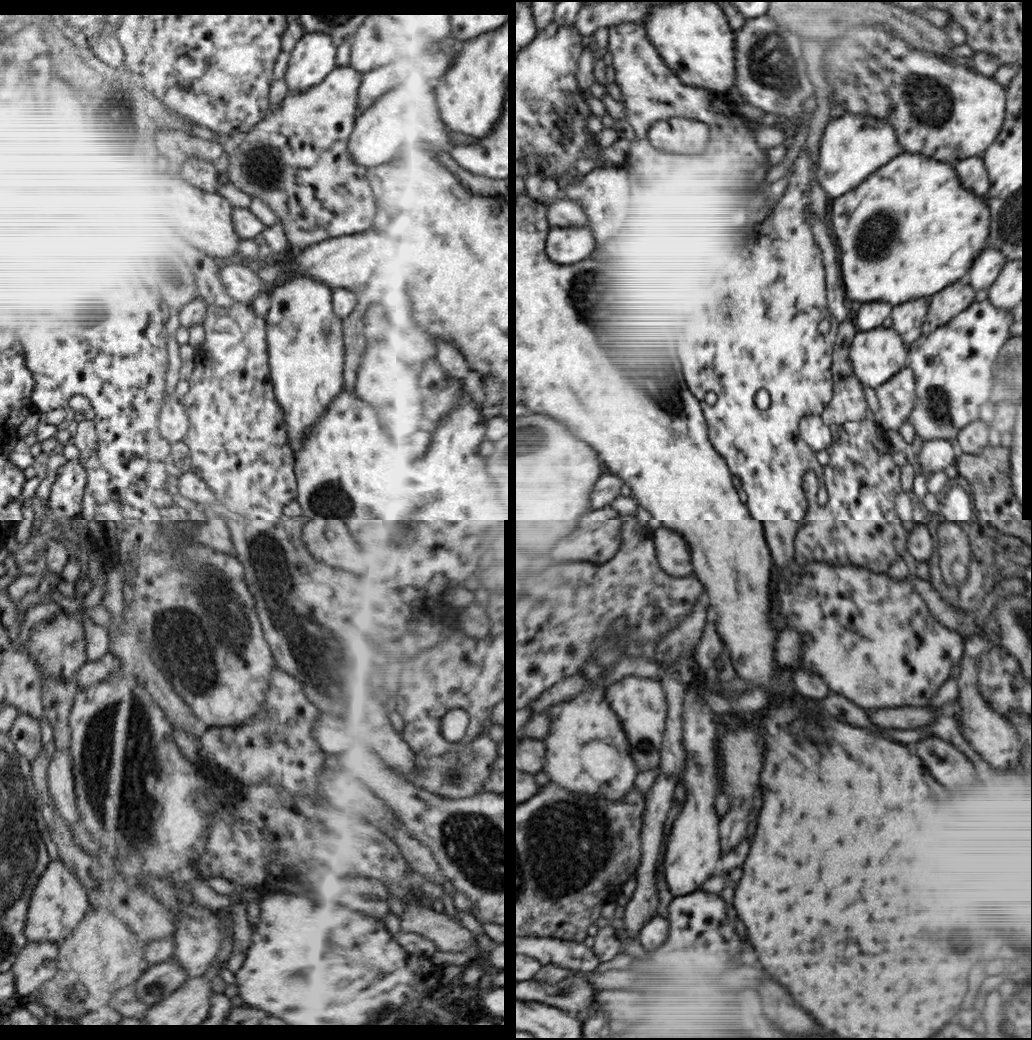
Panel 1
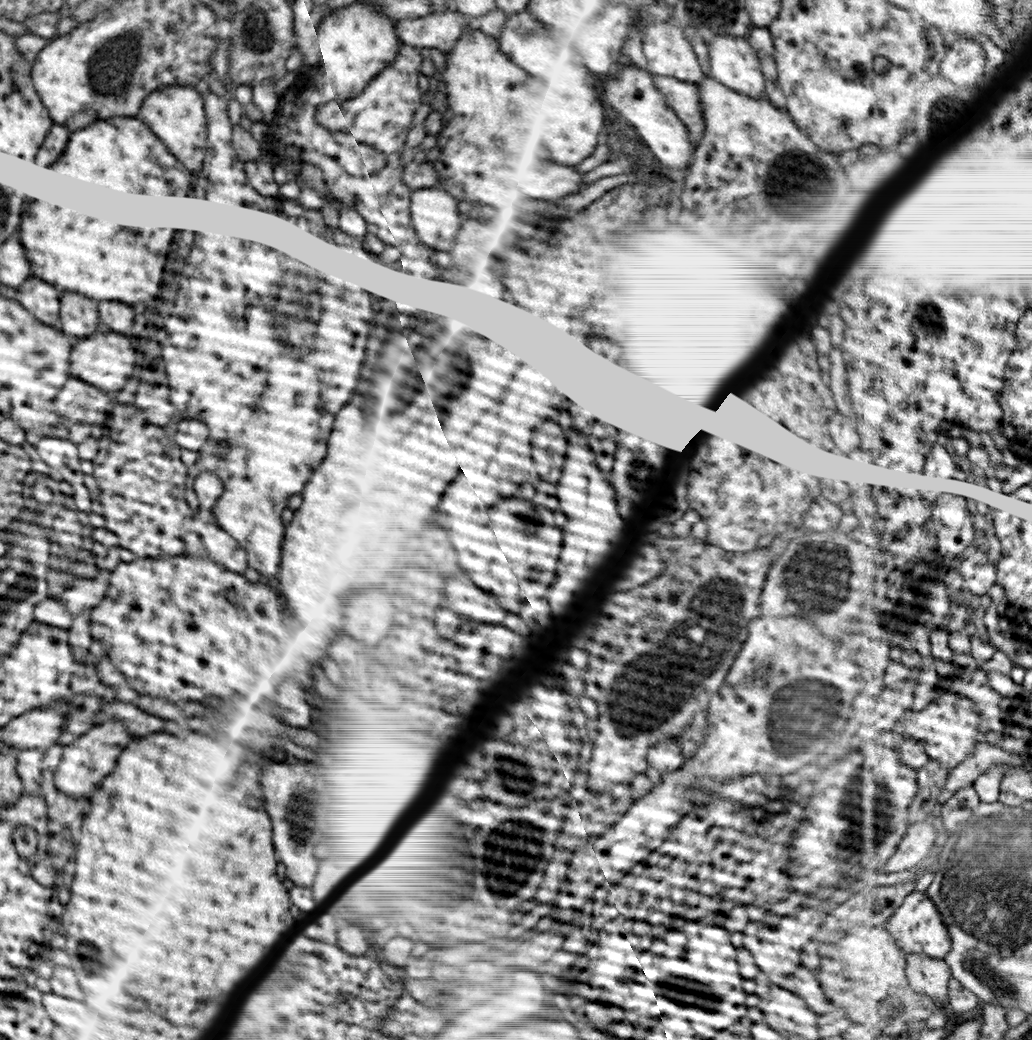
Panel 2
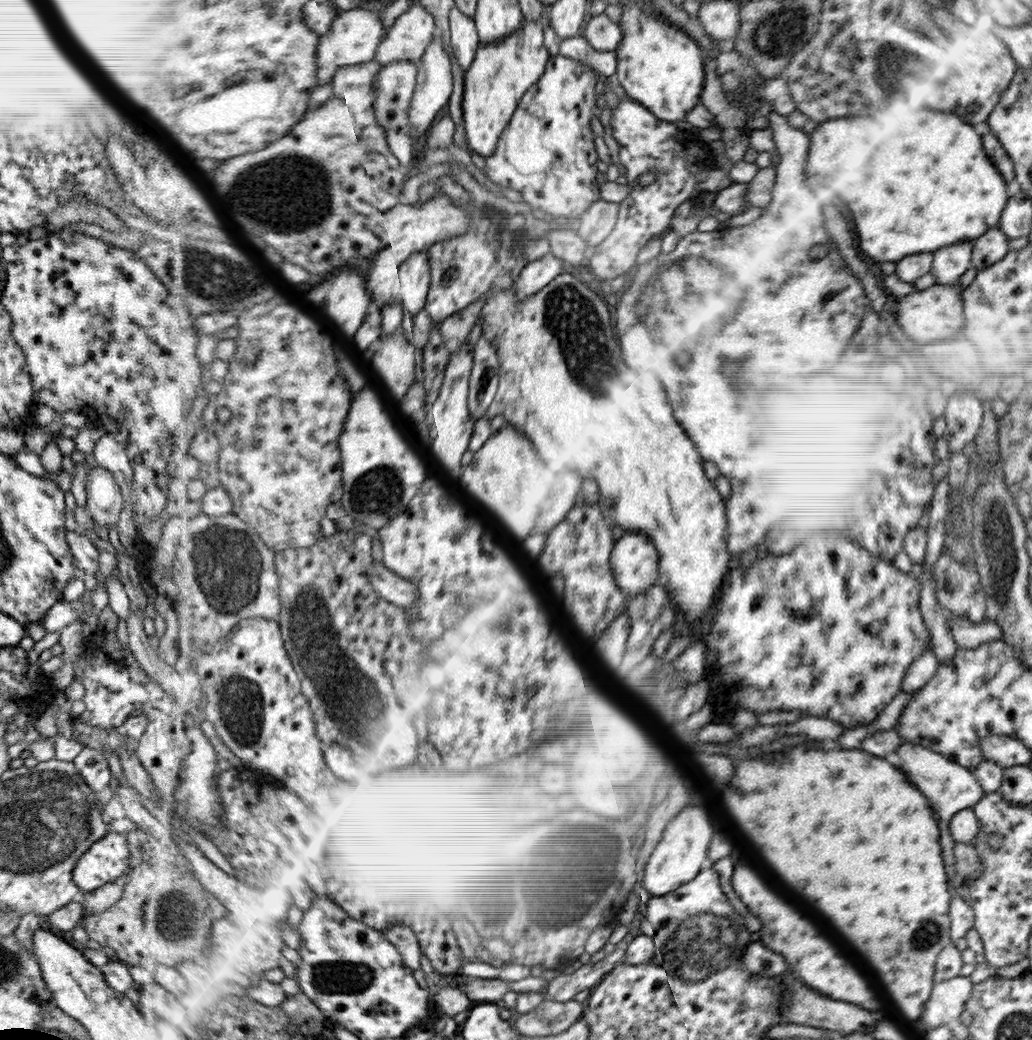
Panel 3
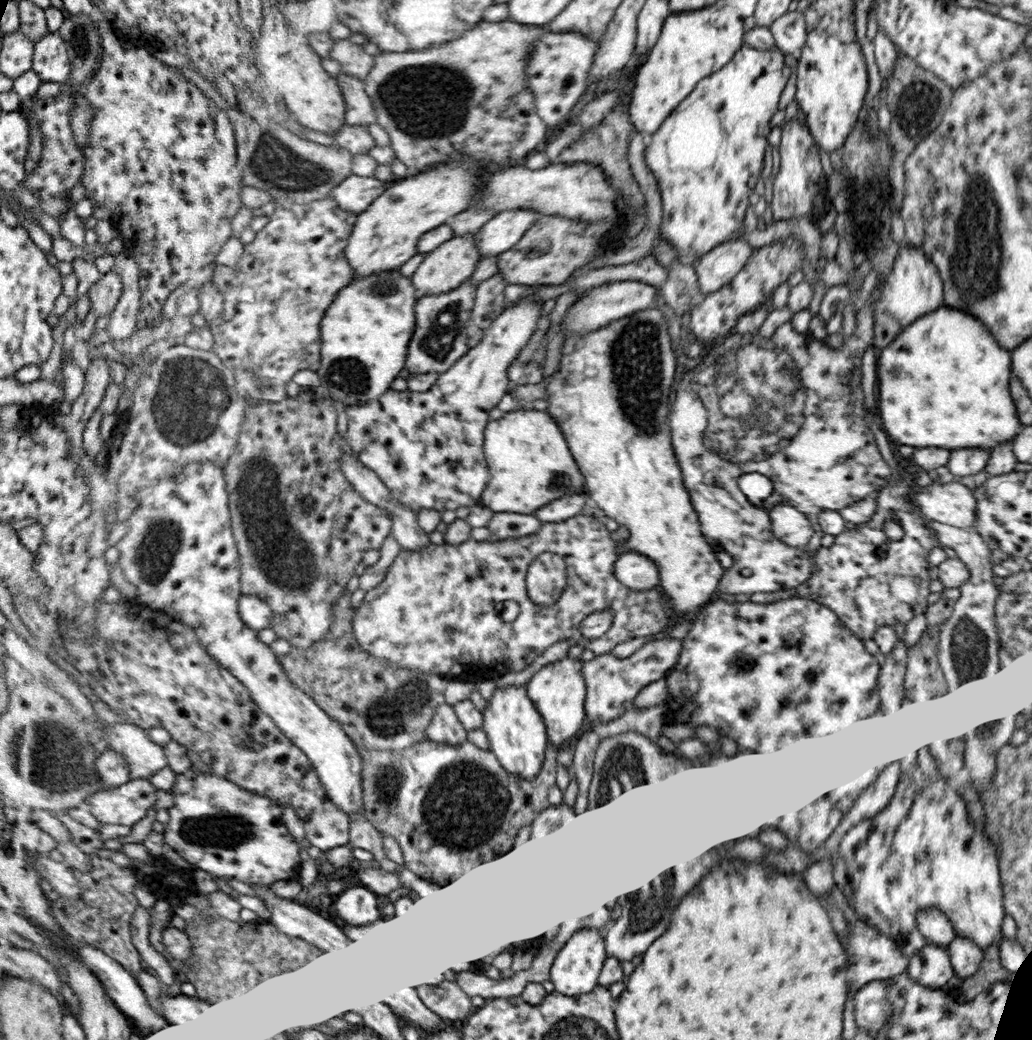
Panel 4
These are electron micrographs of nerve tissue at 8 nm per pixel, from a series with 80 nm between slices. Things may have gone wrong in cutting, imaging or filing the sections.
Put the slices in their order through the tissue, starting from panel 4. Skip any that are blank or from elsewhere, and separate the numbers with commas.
4, 3, 2, 1

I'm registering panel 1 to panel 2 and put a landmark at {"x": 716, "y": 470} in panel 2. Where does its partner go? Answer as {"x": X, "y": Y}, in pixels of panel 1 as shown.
{"x": 271, "y": 460}

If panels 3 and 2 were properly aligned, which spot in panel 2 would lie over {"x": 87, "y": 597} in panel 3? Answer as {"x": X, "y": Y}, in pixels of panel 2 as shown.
{"x": 980, "y": 617}

